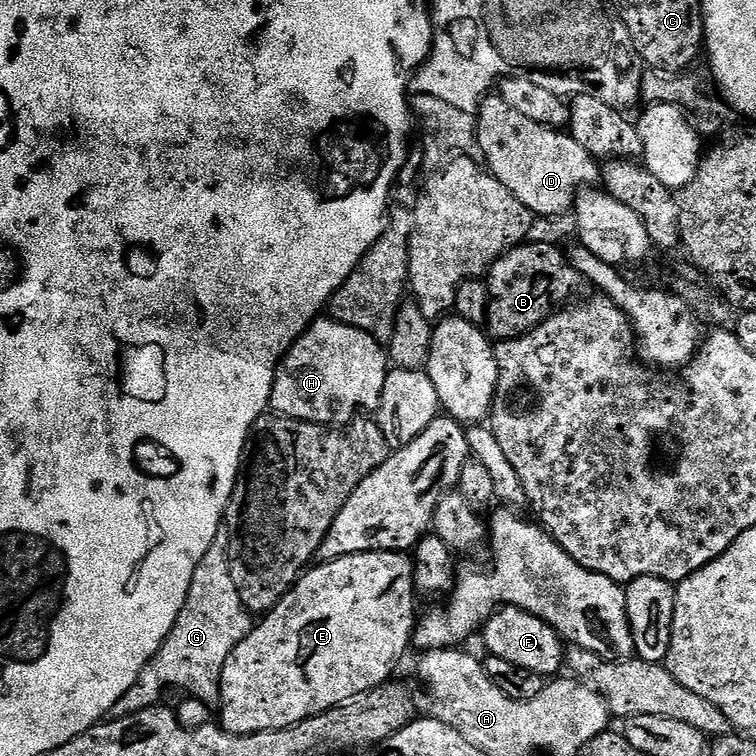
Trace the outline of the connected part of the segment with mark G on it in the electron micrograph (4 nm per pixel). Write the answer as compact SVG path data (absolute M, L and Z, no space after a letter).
M220 527L210 550L206 550L206 558L198 562L194 570L194 578L190 582L190 590L186 594L186 602L170 630L170 634L162 642L162 646L156 652L156 656L138 674L138 682L126 690L126 694L112 708L111 715L117 720L126 718L132 712L141 712L147 708L155 708L161 703L160 695L172 688L185 688L187 695L194 699L201 700L209 706L219 705L220 683L222 682L222 670L226 658L249 634L254 627L253 617L247 608L244 607L242 598L238 598L238 586L234 582L234 574L230 574L230 562L228 561L228 547L230 538L227 527Z

